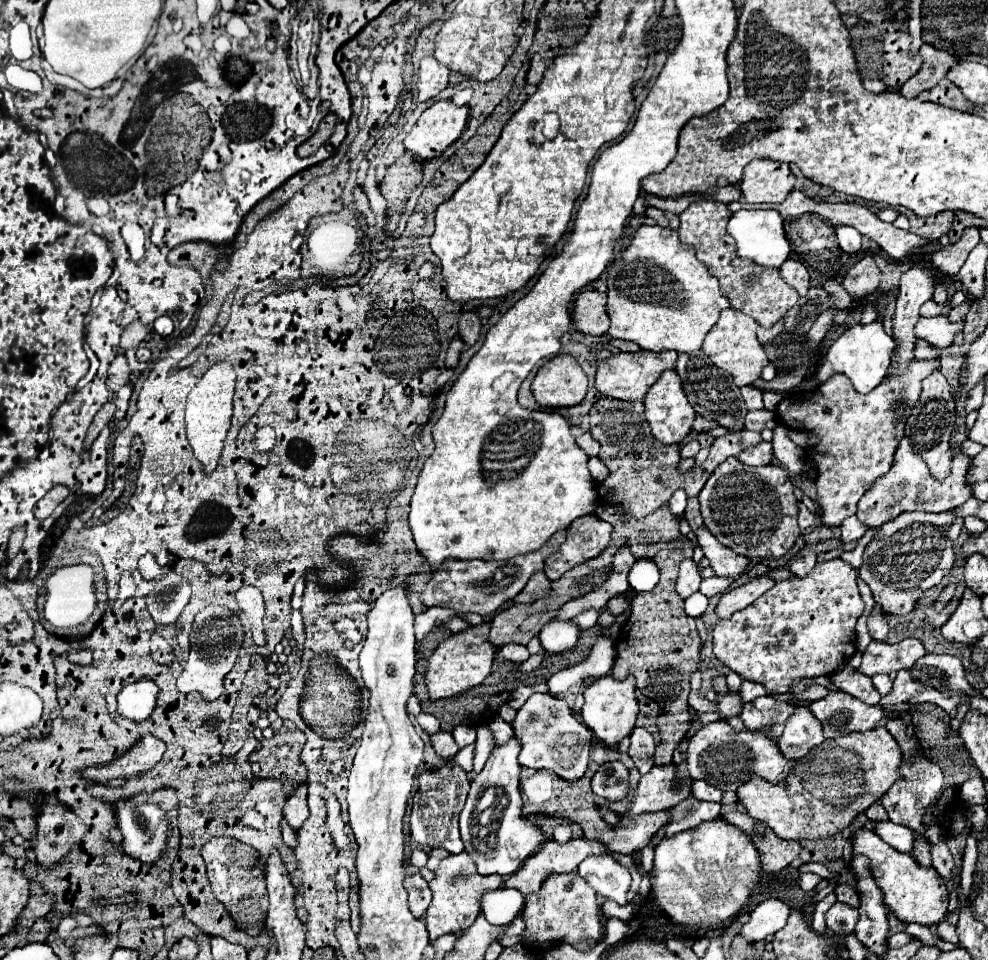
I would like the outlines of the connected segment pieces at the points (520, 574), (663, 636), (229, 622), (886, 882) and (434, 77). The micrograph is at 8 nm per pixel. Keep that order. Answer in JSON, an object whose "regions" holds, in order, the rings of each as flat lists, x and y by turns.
{"regions":[[[560,530,548,538,544,548,538,548,532,554,516,556,504,562,484,562,484,560,446,560,440,564,436,572,432,572,430,582,420,592,420,600,424,606,444,606,454,612,476,612,480,616,490,616,504,602,512,600,522,592,530,576,538,570,544,570,544,560,554,554,566,538,566,530]],[[684,546,678,550,660,552,656,556,654,562,660,568,660,582,652,592,642,592,634,596,632,612,616,638,616,662,612,668,612,676,616,680,634,676,636,688,662,708,662,714,656,722,662,742,658,744,654,754,654,764,662,766,672,764,674,750,692,728,692,714,688,706,690,676,698,670,702,644,696,630,696,620,684,612,684,600,674,588,678,578,678,566,682,560,690,558,692,552,692,546]],[[210,604,202,608,192,624,190,656,184,672,178,678,178,690,200,692,206,702,218,700,224,694,224,676,236,664,242,642,244,642,244,628,234,612,230,612,226,606,220,604]],[[866,828,856,830,852,834,852,840,854,840,852,854,864,854,866,858,870,858,872,876,884,894,884,902,896,914,896,918,900,922,932,926,932,924,938,924,940,920,944,920,950,892,946,888,944,878,940,878,940,874,932,866,918,864,910,854,902,854,902,852,894,850,890,844,880,840,880,836,876,832,870,832]],[[434,56,422,58,418,72,416,72,416,88,418,88,418,100,426,102,438,96,448,86,448,74,450,70,444,68]]]}

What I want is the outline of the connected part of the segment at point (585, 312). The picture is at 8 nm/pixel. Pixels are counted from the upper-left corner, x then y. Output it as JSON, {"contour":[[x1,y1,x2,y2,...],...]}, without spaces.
{"contour":[[582,290,574,302,572,322,574,328,582,334,606,334,610,328,610,318,606,314,606,294,596,290]]}

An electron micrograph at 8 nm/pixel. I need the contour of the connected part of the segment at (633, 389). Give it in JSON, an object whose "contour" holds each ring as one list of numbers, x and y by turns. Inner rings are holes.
{"contour":[[638,350,638,352,618,352,606,358,604,362,598,364,596,372,596,388,600,394,616,398,616,400,644,400,648,388,660,378,664,370,674,370,676,366,676,352,664,350,664,352,648,352,648,350]]}

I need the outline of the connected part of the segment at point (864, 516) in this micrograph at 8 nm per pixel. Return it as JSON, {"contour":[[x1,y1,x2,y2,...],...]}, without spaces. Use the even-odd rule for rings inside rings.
{"contour":[[906,437,899,442,898,448,894,453,894,464,890,472,884,478,878,478,876,484,860,498,858,502,858,520,864,524,878,528,884,522,896,518,898,514,906,510,922,510,922,512,944,512,944,510,954,510,962,506,968,496,972,496,970,486,966,484,964,476,968,472,970,458,964,454,958,454,953,458,951,472,943,481,936,480,924,460,920,460,914,454,913,446]]}

